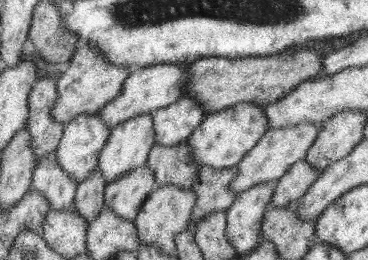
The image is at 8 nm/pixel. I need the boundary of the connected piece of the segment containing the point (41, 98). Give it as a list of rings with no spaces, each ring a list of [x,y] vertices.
[[[52,75],[50,78],[39,79],[28,95],[27,129],[32,135],[32,148],[36,152],[37,165],[47,153],[60,145],[60,139],[64,135],[65,125],[52,116],[53,106],[59,97],[56,86],[58,78],[59,75]]]

